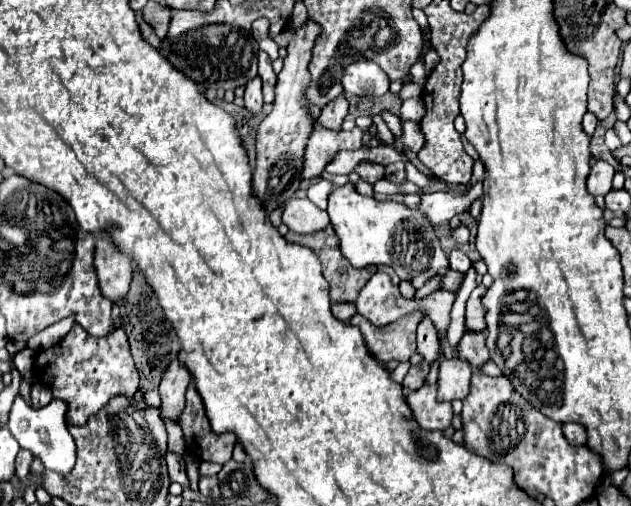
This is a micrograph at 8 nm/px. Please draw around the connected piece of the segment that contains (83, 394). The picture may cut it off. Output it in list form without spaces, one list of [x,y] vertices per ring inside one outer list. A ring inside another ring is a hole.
[[[74,324],[58,344],[38,352],[34,376],[42,386],[50,388],[52,398],[66,402],[66,422],[70,426],[86,426],[88,418],[98,414],[110,398],[118,394],[134,398],[138,390],[138,370],[130,354],[128,338],[120,326],[102,338],[94,338],[80,324]]]

